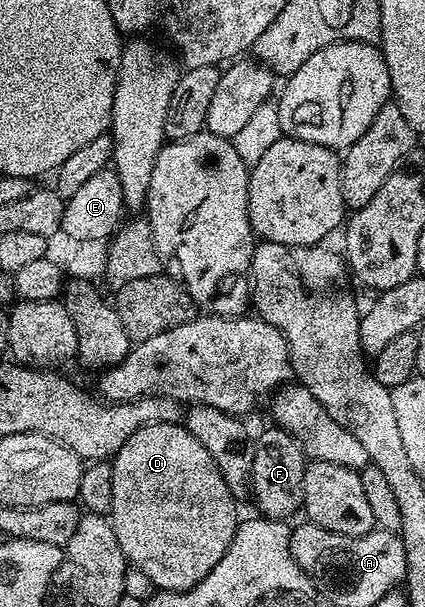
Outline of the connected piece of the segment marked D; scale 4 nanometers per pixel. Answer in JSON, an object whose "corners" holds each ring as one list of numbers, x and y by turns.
{"corners":[[182,423,148,425,132,433,112,457,110,524,129,566,146,574,157,590,188,591,216,569,216,561,224,557,238,528,240,514,237,506,239,504,228,489,216,461]]}

